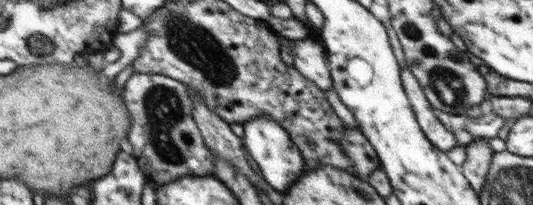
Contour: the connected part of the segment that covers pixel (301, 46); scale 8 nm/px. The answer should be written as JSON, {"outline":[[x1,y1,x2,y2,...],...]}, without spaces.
{"outline":[[318,38,292,41,291,50,294,66,306,78,313,80,324,92,333,88,327,53]]}

